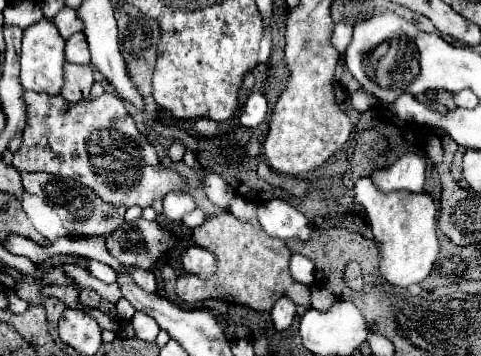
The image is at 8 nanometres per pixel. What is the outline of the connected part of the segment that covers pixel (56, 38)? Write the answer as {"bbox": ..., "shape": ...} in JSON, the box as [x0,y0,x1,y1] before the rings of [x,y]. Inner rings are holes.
{"bbox":[20,19,66,95],"shape":[[[42,19],[28,29],[24,29],[24,39],[22,39],[22,57],[20,57],[20,83],[24,89],[38,91],[38,93],[48,93],[48,95],[58,95],[62,91],[64,83],[64,47],[66,41],[58,33],[56,25],[48,19]]]}

